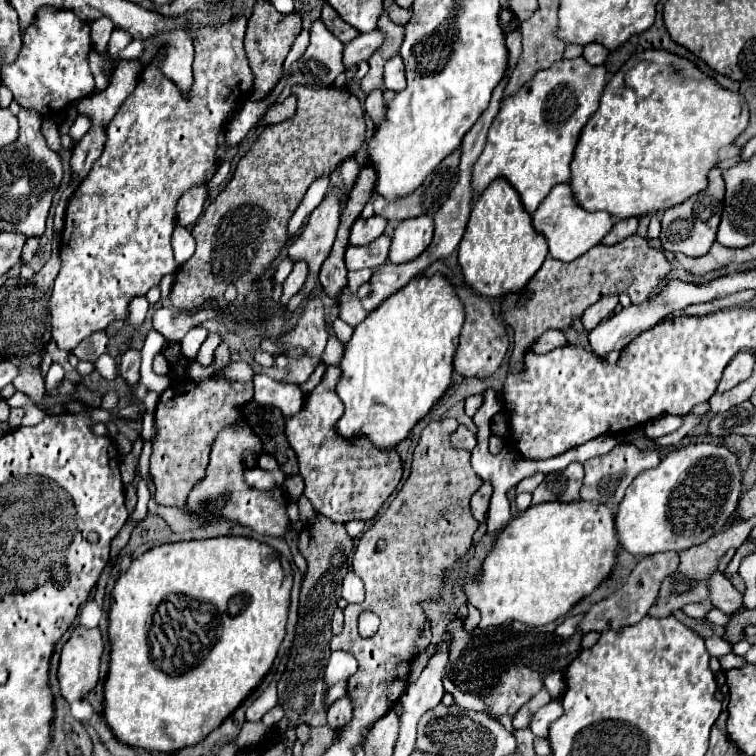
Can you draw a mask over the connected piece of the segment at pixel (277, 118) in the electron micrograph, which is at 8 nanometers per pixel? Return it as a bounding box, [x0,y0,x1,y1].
[264,103,296,123]

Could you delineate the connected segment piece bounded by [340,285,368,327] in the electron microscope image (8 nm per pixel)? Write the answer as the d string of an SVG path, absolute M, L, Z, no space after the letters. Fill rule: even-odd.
M348 285L342 289L342 301L344 301L344 303L342 303L342 309L340 309L340 317L342 317L348 325L352 325L352 327L356 327L358 323L362 323L368 313L360 307L358 297L350 291Z

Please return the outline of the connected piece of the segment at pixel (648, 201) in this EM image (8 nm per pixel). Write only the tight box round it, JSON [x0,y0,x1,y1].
[572,49,750,219]

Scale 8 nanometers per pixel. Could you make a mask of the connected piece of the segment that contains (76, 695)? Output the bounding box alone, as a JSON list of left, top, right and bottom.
[58,627,104,703]

